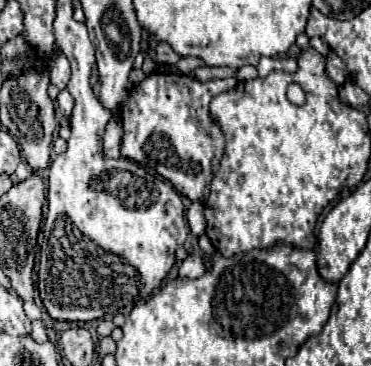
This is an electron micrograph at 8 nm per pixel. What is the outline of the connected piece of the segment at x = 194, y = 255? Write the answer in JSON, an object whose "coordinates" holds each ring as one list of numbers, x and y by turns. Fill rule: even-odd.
{"coordinates":[[189,252,187,258,179,266,179,276,185,278,199,278,205,274,205,262,199,252]]}

